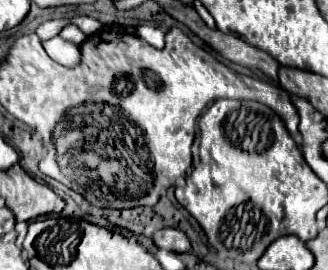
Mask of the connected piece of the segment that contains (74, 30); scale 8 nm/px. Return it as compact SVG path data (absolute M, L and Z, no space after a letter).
M67 25L63 28L59 34L63 39L74 42L75 44L81 44L87 36L75 25Z

